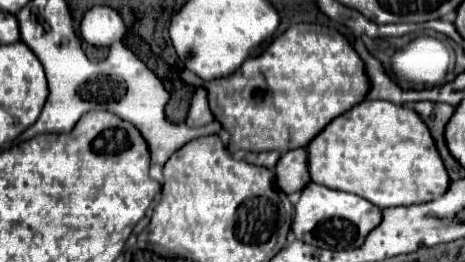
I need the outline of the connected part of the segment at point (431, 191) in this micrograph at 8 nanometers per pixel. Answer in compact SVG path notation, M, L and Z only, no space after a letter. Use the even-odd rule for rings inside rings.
M365 99L333 119L309 145L309 173L315 183L355 193L373 205L399 207L439 199L449 189L449 173L423 119L389 101Z

